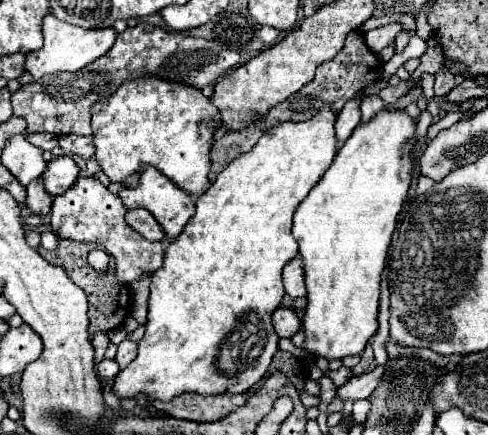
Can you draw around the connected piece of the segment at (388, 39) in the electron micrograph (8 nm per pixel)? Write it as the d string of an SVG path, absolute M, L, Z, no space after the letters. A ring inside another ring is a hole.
M388 24L388 26L382 26L382 28L376 28L376 30L368 30L364 32L364 40L366 44L370 46L370 50L374 50L376 54L386 48L388 44L394 42L394 36L400 32L400 26L398 24Z

